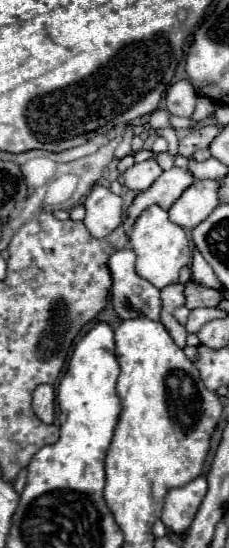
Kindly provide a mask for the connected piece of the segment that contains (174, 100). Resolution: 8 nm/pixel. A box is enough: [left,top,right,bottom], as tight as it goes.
[166,79,198,117]

